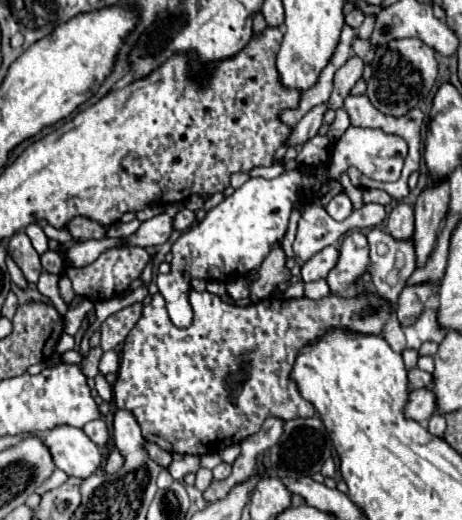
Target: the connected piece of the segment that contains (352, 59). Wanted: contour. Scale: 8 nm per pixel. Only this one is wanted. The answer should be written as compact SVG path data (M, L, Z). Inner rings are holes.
M352 53L348 57L348 61L334 75L334 91L330 95L328 109L334 109L336 111L336 109L340 109L344 105L344 99L348 97L350 89L362 77L362 69L364 69L364 61L358 55Z

